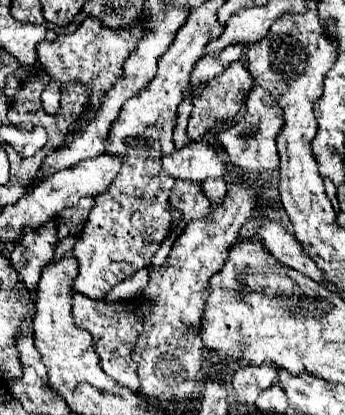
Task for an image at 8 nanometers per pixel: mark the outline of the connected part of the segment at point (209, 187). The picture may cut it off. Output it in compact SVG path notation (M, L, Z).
M223 177L219 179L209 179L201 183L201 189L205 193L205 197L209 197L211 201L211 211L223 203L223 197L227 197L227 183Z

